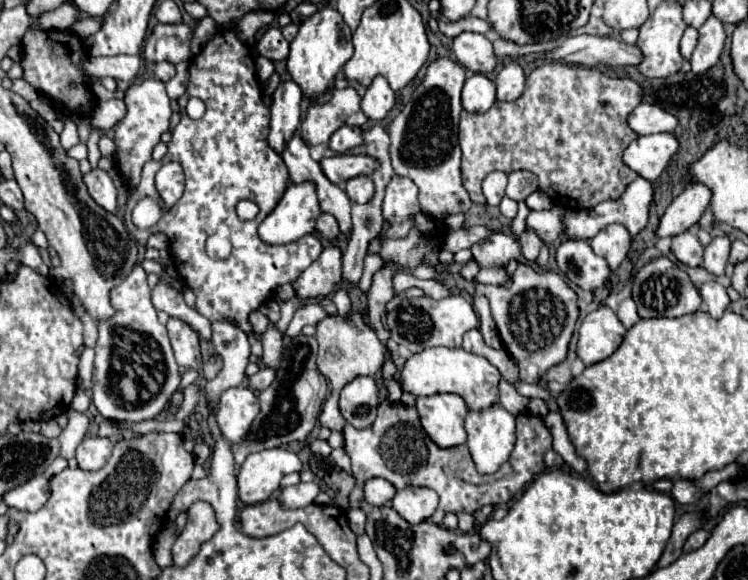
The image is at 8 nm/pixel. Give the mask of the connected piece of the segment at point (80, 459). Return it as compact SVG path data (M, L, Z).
M87 436L77 446L77 464L81 470L99 470L105 466L107 458L111 456L113 442L109 438Z

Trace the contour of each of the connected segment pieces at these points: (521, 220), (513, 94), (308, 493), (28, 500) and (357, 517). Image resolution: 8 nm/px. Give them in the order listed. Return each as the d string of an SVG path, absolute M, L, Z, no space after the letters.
M521 202L521 204L519 204L517 216L515 216L515 218L511 220L511 224L509 224L509 228L511 228L513 234L517 234L517 236L523 234L523 230L525 230L525 218L527 218L529 212L531 212L531 210L525 206L525 202Z
M519 62L505 64L495 78L495 86L497 86L497 100L505 100L505 102L517 100L523 94L523 86L525 86L525 74Z
M299 482L295 486L283 488L279 498L285 508L303 508L313 504L315 496L319 494L319 484L317 482Z
M33 476L19 488L5 494L5 504L23 512L37 512L49 500L49 480L45 476Z
M351 510L349 512L349 526L355 534L363 534L365 532L365 514L361 510Z

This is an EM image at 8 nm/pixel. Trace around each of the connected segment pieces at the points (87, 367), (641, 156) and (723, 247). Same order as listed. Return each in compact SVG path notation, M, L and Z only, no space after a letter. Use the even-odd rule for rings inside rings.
M85 348L85 352L81 354L81 362L79 362L79 378L83 380L85 390L89 390L89 380L93 374L93 358L95 358L95 350Z
M669 132L639 136L625 150L623 162L639 176L653 182L663 174L663 170L669 166L677 150L679 150L679 140Z
M717 236L711 240L711 244L705 248L703 254L703 268L711 274L723 274L727 258L729 258L729 246L731 240L727 236Z

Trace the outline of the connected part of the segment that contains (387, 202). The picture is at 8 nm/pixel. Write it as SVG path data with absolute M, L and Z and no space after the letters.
M393 176L385 188L383 218L389 220L391 228L383 234L389 238L403 238L413 226L411 214L419 212L417 186L409 178Z

